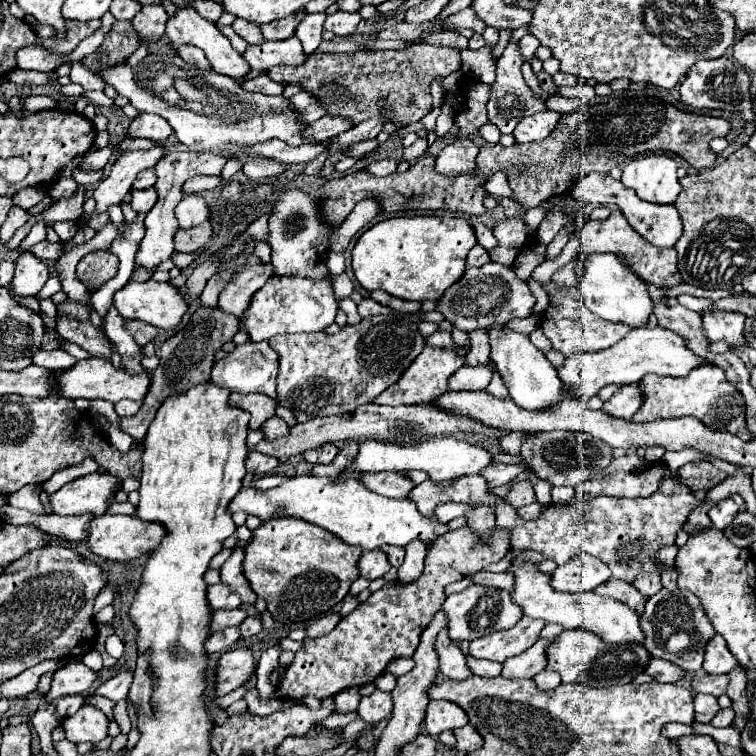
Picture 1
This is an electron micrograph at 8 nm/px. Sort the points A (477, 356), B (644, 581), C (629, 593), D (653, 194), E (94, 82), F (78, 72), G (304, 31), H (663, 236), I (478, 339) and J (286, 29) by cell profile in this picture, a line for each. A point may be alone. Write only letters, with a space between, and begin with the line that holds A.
A I
B
C
D
E F
G
H
J

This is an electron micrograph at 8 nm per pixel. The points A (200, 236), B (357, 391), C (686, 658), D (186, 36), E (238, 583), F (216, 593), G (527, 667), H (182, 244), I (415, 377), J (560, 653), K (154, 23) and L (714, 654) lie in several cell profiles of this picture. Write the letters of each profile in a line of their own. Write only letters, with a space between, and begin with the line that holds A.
A H
B
C
D
E
F
G
I
J
K
L

